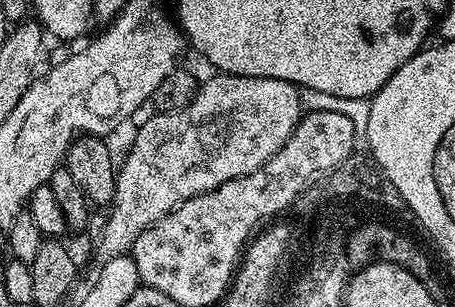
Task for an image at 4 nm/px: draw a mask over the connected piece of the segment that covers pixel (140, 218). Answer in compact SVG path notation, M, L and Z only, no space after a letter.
M212 75L216 76L197 87L196 97L186 107L175 108L172 112L157 111L156 116L150 117L137 130L132 149L116 173L116 193L106 212L103 241L94 247L98 261L129 255L138 234L152 228L154 222L170 214L182 202L264 167L270 157L282 150L298 126L302 115L302 92L297 85L278 78Z

